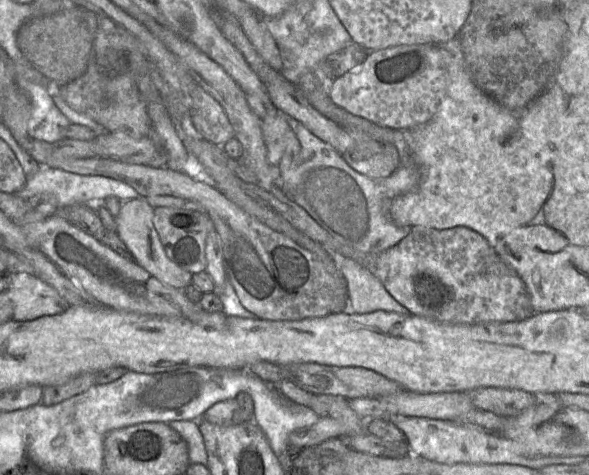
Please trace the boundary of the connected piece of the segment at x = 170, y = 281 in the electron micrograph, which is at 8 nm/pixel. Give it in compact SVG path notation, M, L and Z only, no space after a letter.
M135 199L122 203L120 212L115 218L116 233L129 249L135 263L145 269L161 283L174 288L184 288L191 283L192 274L170 260L163 248L153 225L154 208L146 199Z

